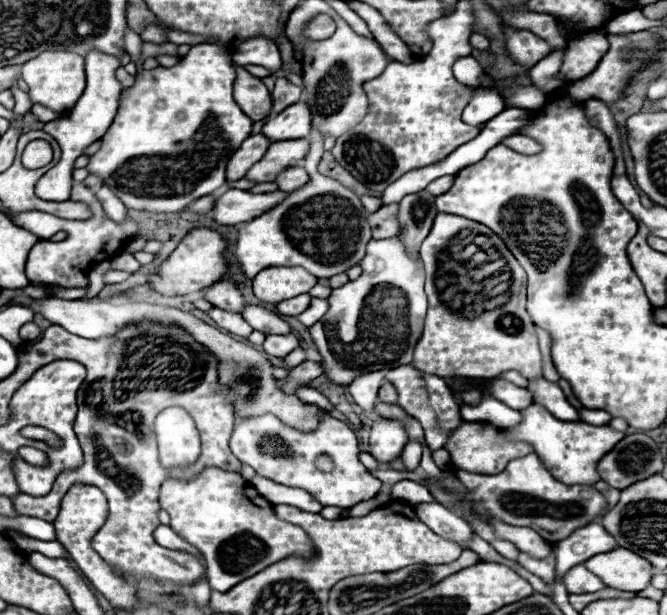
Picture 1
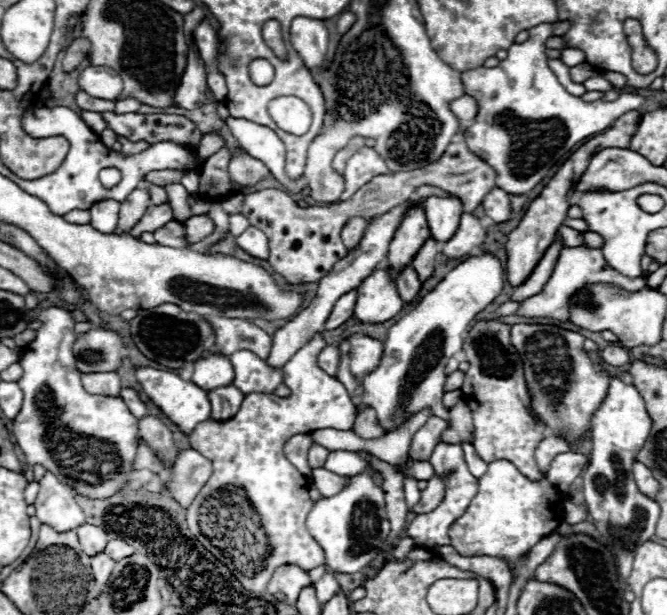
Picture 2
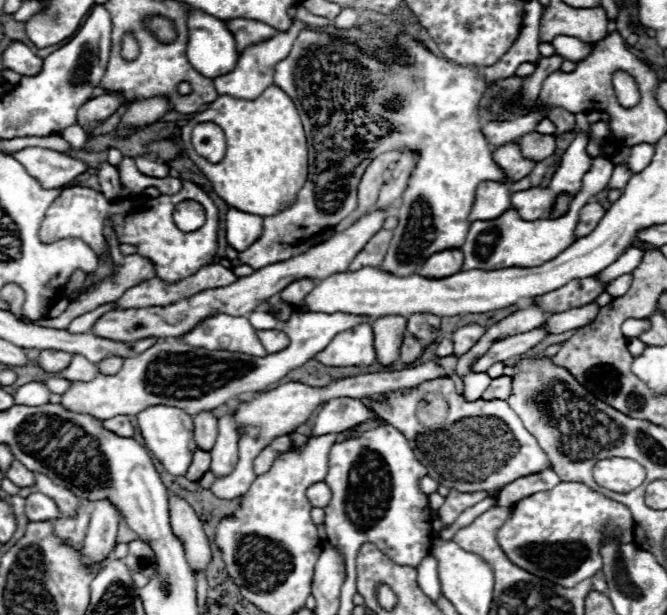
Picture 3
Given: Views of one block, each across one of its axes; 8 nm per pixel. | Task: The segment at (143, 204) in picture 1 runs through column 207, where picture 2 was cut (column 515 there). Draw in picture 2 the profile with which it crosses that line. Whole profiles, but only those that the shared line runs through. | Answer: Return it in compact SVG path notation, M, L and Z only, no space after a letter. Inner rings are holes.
M538 24L528 30L530 38L508 48L506 60L496 68L462 72L462 86L478 102L478 114L468 124L464 140L468 150L478 154L498 172L496 186L508 194L530 192L548 172L558 166L580 140L604 132L616 118L638 110L644 102L638 94L620 94L614 102L584 102L566 92L556 74L548 68L544 42L552 36L552 24Z

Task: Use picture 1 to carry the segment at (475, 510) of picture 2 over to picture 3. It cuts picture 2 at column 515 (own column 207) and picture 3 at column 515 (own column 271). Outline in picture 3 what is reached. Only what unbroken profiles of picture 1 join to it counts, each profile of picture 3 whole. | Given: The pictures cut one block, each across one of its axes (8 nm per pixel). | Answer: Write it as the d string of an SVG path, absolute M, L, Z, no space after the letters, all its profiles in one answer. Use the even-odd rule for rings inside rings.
M560 482L552 490L536 492L516 502L496 538L502 552L518 568L536 574L538 578L548 578L564 588L572 588L578 582L592 578L602 568L602 558L598 554L600 536L610 524L624 532L624 542L634 540L632 514L624 504L594 492L582 482Z

